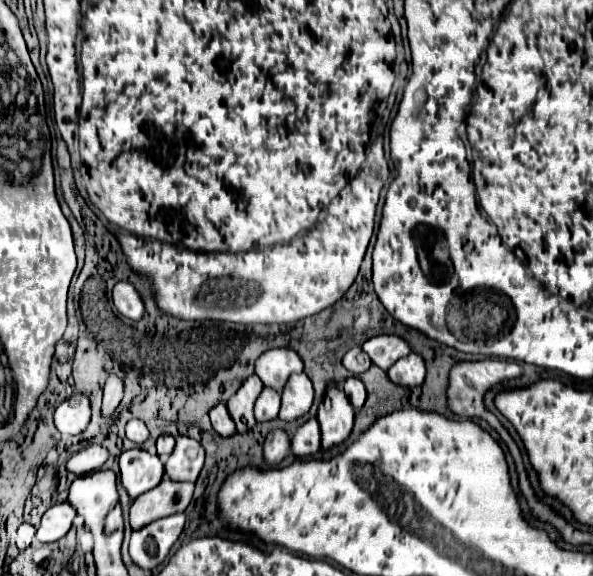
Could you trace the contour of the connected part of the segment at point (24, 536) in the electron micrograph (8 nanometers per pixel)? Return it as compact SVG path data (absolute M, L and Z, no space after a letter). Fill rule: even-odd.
M23 522L17 529L16 544L19 550L25 550L31 540L35 538L35 527L29 523Z

